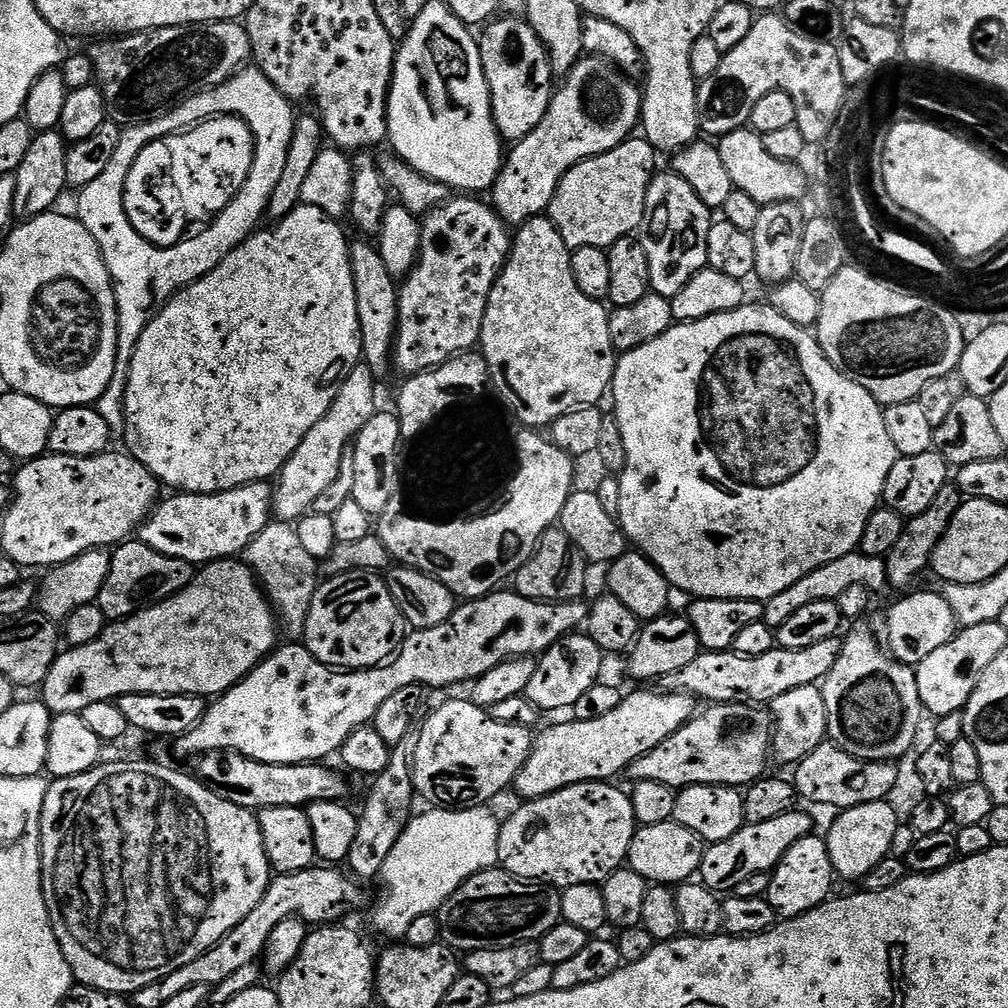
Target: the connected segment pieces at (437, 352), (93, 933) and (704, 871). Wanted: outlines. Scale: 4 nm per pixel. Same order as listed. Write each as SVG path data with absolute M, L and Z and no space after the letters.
M468 194L459 198L461 200L449 199L423 217L420 226L420 256L400 284L394 368L395 371L404 372L405 377L417 376L427 368L437 368L451 356L458 356L479 345L482 318L486 314L490 290L500 277L508 255L512 253L513 233L491 203L484 201L483 204L480 201L483 199Z
M117 758L113 764L101 762L86 774L78 774L70 778L56 778L49 783L48 793L42 806L40 874L44 878L44 901L48 907L48 917L52 920L52 929L58 938L58 946L62 946L62 954L72 971L73 981L85 988L97 988L99 992L106 992L114 996L124 996L142 990L142 986L150 986L150 982L158 982L162 978L166 978L166 974L174 974L174 970L182 970L182 966L186 966L186 962L194 962L194 958L206 954L206 950L210 950L226 933L234 930L234 926L238 926L238 922L242 922L242 918L246 918L246 914L250 914L250 910L254 910L254 906L258 906L258 902L264 897L264 891L268 889L274 876L272 865L268 863L268 855L262 842L260 822L253 809L234 806L234 802L226 802L226 798L214 794L214 790L207 788L201 780L196 779L195 775L188 773L187 776L186 773L179 772L176 768L167 768L164 764L155 764L152 760L124 760L124 758Z
M793 810L781 814L770 822L745 824L738 834L730 834L717 844L709 844L704 849L704 857L698 873L699 883L705 884L710 890L721 894L735 893L737 886L746 882L746 878L754 878L759 872L771 873L778 866L780 859L802 838L813 835L812 820L801 810Z

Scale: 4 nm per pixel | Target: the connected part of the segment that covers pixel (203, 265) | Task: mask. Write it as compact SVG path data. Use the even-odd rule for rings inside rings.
M245 66L226 82L186 98L174 110L162 114L162 118L125 127L118 138L118 150L114 150L114 158L107 164L104 173L95 182L90 182L90 186L79 189L77 196L80 197L76 200L74 212L82 226L94 234L94 242L98 242L102 250L102 258L110 270L112 289L116 295L116 311L120 314L114 378L110 378L110 386L106 386L102 398L98 398L94 405L112 433L120 434L124 431L124 403L126 386L130 386L130 362L134 362L138 338L142 338L142 330L146 330L149 320L154 319L176 293L210 274L210 270L214 270L214 266L218 266L218 262L222 262L230 250L242 246L242 242L246 242L246 238L250 238L261 227L260 219L265 219L270 197L282 179L282 170L286 170L286 156L290 154L290 144L296 133L298 116L292 113L292 108L293 105L281 94L278 86L266 78L262 69ZM215 116L236 116L250 126L256 143L250 174L230 206L208 220L199 229L201 232L197 236L189 235L169 248L152 245L134 230L127 217L123 202L127 175L137 161L138 154L150 143L155 140L166 141L169 136L201 124L203 120L213 120Z

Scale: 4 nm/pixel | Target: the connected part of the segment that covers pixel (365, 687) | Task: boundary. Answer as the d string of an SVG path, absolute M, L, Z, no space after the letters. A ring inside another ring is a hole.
M497 590L495 592L489 592L487 596L469 599L467 602L461 603L464 604L461 608L459 605L453 611L452 616L445 624L439 624L433 628L422 628L405 635L404 643L400 645L394 659L391 662L385 662L374 668L365 668L363 670L337 670L335 668L329 668L327 664L323 664L318 658L314 658L314 654L303 643L281 643L249 676L245 676L229 692L225 692L223 696L213 699L209 703L208 709L204 711L204 717L200 719L198 726L194 730L190 730L185 736L175 737L174 744L176 744L176 752L180 756L189 756L189 758L204 756L207 752L237 752L246 758L254 758L258 762L266 762L267 764L311 764L313 762L324 762L327 761L327 756L335 757L339 753L341 746L346 742L346 738L350 738L350 734L354 734L354 730L369 727L372 719L378 714L382 702L386 702L386 698L390 698L396 691L402 690L402 686L422 684L425 689L432 690L432 688L444 688L447 684L460 684L463 680L475 682L479 680L482 674L486 674L486 670L494 670L494 666L498 666L502 662L512 660L516 656L535 657L537 654L545 652L551 644L555 644L561 638L575 633L579 629L576 627L579 624L581 627L588 619L589 605L587 603L545 604L543 600L528 600L525 596L520 596L516 593L515 590L504 591Z

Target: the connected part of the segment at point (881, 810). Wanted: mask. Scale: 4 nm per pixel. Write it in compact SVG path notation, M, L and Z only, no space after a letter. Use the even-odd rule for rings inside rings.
M879 800L878 802L866 802L862 806L845 808L837 815L840 817L829 826L828 832L826 831L826 839L830 850L830 862L833 873L839 879L841 876L844 880L863 881L864 876L870 874L870 870L874 870L874 866L878 866L878 862L882 862L882 858L889 856L894 842L894 834L902 823L901 817L896 817L896 812L890 805L888 800Z

